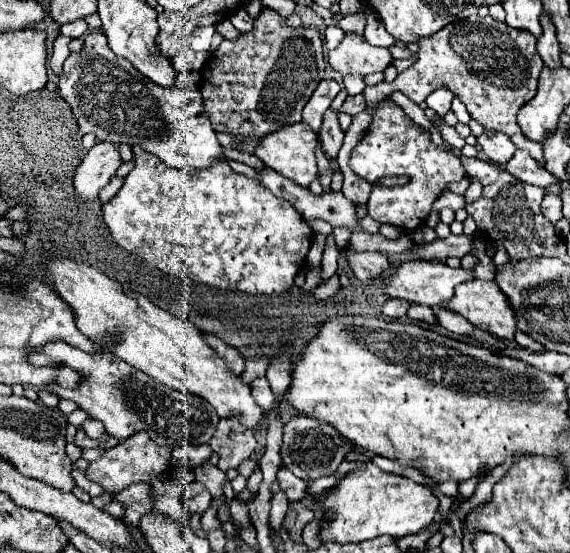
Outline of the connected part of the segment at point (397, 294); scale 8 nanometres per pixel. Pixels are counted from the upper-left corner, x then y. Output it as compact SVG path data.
M410 260L398 266L398 270L386 280L386 292L392 298L402 298L414 304L424 304L430 308L442 308L446 302L450 302L454 288L458 284L474 280L474 268L450 268L444 262L426 262L426 260Z

